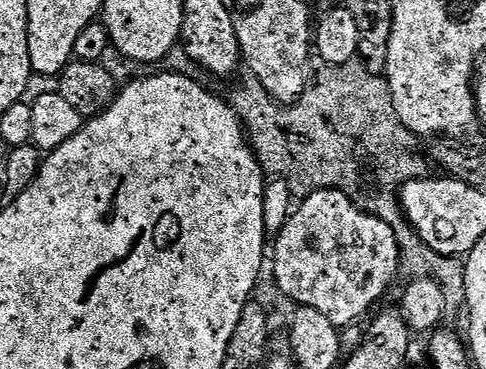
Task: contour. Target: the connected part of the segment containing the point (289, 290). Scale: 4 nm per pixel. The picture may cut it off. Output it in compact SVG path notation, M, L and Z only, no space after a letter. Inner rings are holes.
M341 189L317 191L303 198L274 239L271 262L273 258L275 282L280 292L296 305L317 309L335 327L347 328L355 324L399 277L399 252L392 223L373 213L357 208Z

